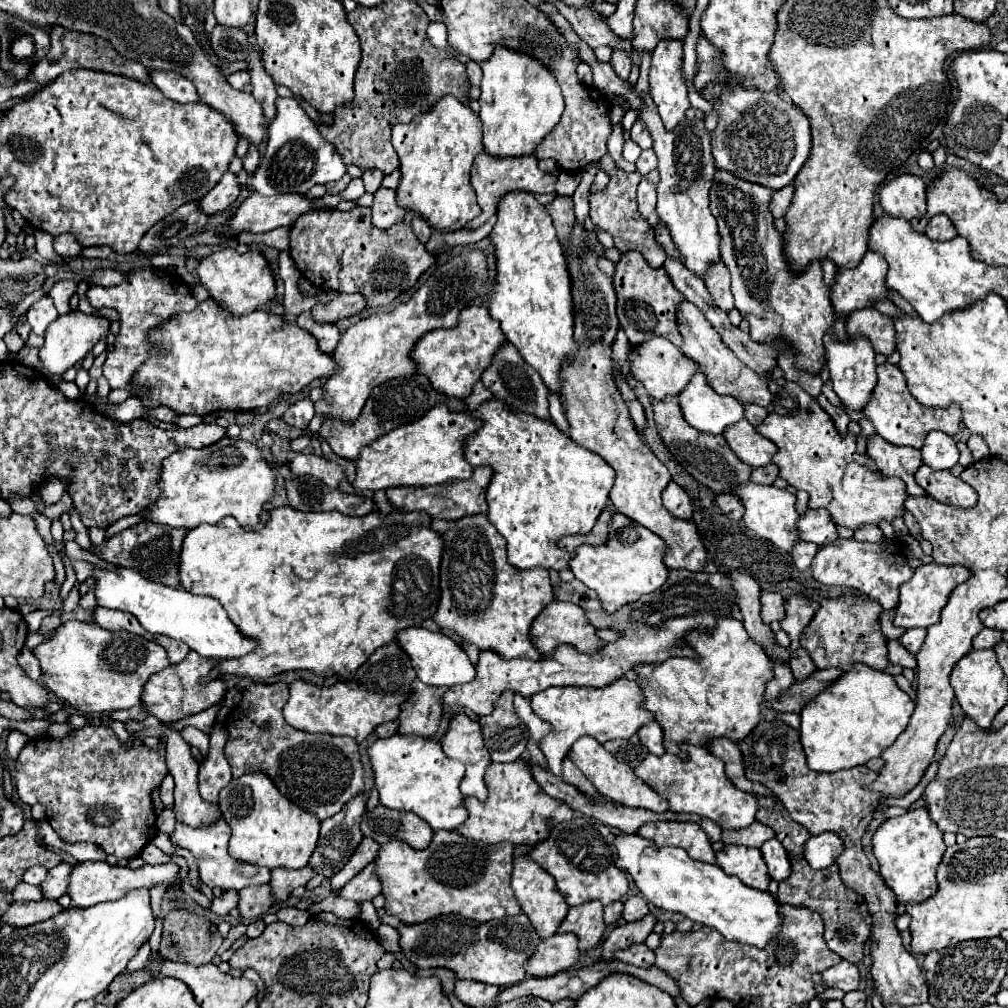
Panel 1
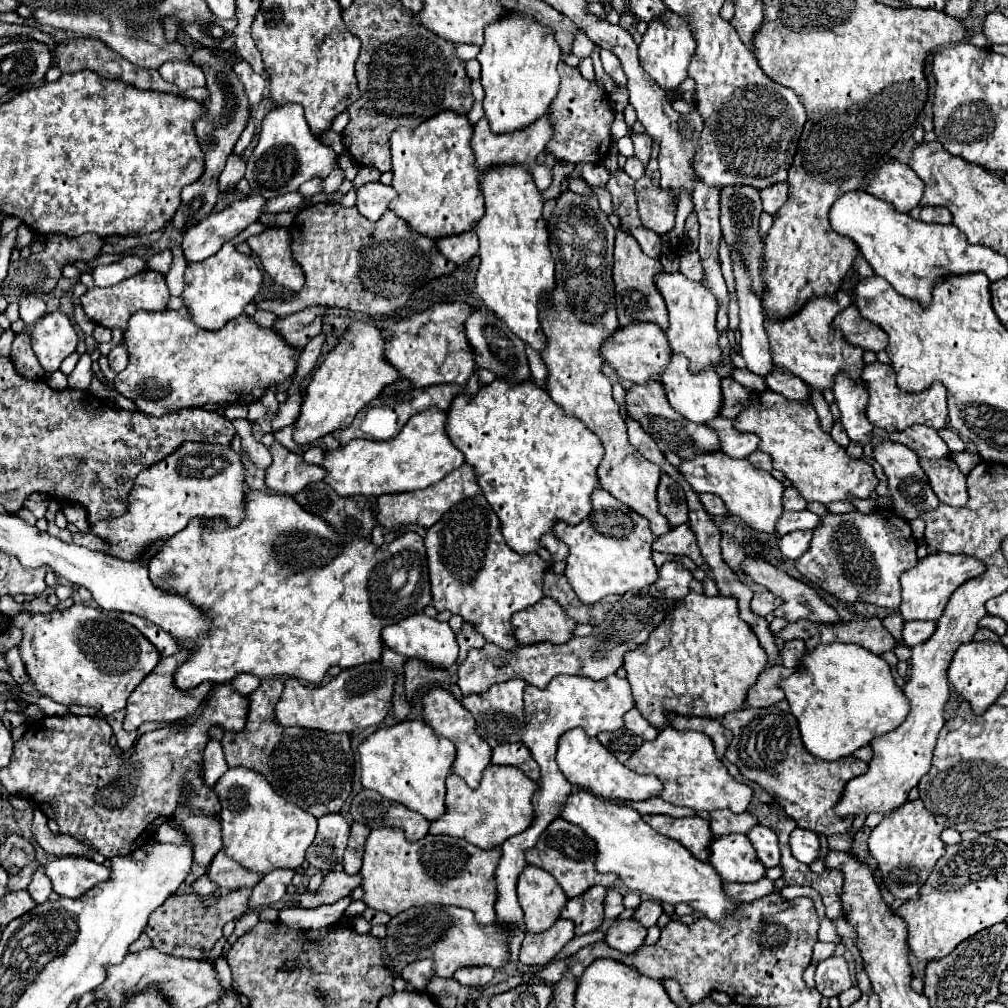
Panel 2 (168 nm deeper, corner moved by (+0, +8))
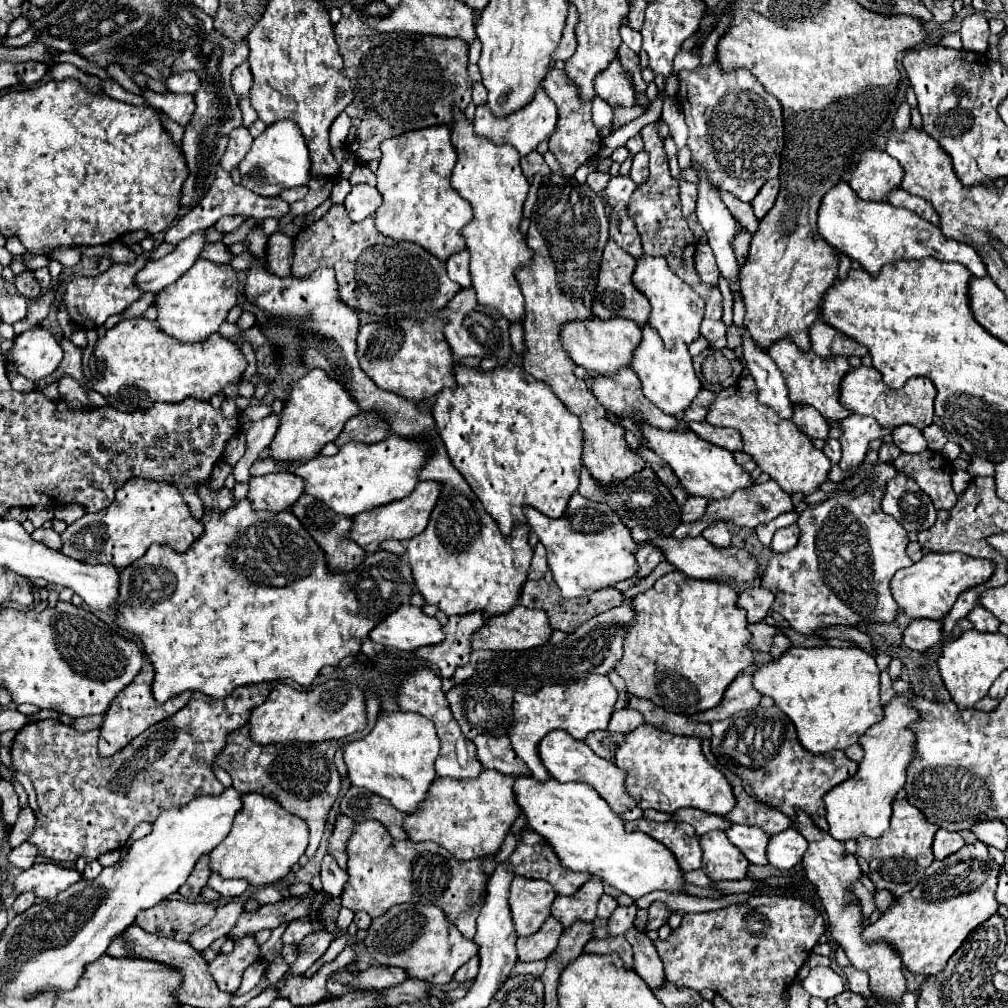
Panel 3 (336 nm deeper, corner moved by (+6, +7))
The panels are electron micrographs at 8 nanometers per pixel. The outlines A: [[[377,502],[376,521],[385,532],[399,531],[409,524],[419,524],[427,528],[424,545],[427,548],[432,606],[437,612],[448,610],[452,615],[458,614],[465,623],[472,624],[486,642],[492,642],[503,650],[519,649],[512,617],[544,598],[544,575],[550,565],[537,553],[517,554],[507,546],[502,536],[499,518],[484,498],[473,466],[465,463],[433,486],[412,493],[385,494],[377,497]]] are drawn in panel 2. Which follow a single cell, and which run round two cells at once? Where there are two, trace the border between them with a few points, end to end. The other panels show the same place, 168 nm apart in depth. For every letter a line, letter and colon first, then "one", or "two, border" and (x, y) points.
A: two, border (481, 493), (463, 498), (427, 529)

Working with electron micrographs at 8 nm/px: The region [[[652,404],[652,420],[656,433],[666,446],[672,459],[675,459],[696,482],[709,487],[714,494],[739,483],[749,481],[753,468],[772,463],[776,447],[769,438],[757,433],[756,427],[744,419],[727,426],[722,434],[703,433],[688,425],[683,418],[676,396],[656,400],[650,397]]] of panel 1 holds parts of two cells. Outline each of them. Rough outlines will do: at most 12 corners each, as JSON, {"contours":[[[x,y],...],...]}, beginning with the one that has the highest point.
{"contours":[[[676,396],[650,397],[672,459],[716,495],[753,468],[722,434],[688,425]],[[744,419],[722,436],[744,465],[772,463],[776,447]]]}

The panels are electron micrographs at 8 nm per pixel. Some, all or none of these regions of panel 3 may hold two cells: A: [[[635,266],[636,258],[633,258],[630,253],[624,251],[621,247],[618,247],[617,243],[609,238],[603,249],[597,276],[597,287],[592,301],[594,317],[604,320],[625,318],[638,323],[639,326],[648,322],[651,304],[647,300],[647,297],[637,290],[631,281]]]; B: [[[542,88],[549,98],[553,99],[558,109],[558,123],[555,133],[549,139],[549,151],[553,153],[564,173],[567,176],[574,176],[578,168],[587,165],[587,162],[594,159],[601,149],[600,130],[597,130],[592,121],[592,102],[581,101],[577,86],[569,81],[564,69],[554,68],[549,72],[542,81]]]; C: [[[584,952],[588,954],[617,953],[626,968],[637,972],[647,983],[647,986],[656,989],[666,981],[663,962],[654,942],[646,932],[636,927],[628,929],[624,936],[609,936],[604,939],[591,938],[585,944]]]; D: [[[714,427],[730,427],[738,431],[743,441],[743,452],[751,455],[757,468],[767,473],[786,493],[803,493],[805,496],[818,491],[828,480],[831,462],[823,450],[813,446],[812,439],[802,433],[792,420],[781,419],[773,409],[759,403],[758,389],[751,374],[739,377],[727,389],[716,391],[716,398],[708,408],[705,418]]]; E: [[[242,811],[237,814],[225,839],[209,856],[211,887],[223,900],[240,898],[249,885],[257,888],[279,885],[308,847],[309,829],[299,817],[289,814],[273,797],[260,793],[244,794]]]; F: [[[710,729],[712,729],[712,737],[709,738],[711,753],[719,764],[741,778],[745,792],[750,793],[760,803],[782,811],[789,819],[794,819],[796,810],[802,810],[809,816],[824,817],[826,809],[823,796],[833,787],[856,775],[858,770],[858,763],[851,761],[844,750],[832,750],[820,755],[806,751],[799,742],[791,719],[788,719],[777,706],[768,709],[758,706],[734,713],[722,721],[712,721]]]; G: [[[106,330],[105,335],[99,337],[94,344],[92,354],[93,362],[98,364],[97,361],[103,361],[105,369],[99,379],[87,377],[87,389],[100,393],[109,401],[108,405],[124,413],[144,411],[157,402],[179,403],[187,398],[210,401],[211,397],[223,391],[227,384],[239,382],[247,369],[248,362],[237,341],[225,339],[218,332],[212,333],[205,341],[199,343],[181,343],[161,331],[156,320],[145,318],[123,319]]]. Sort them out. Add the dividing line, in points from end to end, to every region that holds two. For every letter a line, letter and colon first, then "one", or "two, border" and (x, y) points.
A: one
B: one
C: two, border (624, 936), (624, 939), (631, 947), (633, 969)
D: one
E: two, border (211, 873), (217, 872), (224, 878), (243, 878), (249, 884)
F: one
G: one

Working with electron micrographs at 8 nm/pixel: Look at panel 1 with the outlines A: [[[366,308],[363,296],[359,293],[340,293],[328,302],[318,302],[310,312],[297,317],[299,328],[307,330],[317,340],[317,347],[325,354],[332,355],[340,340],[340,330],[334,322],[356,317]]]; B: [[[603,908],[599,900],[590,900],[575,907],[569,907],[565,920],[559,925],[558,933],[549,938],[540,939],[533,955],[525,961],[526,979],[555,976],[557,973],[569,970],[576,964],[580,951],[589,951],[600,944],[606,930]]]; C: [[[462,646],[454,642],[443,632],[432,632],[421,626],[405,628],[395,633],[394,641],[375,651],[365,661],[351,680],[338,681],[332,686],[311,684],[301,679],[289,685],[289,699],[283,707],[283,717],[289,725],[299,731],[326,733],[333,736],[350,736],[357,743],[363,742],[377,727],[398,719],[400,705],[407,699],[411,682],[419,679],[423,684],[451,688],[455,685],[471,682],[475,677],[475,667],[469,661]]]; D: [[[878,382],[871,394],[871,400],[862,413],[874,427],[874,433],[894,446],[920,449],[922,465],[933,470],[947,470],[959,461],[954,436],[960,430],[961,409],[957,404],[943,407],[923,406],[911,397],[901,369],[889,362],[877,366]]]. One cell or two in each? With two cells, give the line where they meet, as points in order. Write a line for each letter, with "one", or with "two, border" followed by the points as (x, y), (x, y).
A: two, border (310, 312), (310, 316), (315, 322), (333, 323)
B: two, border (558, 933), (570, 931), (577, 938), (579, 951)
C: two, border (394, 640), (408, 658), (417, 678)
D: two, border (952, 437), (943, 431), (932, 430), (923, 439), (920, 448)

